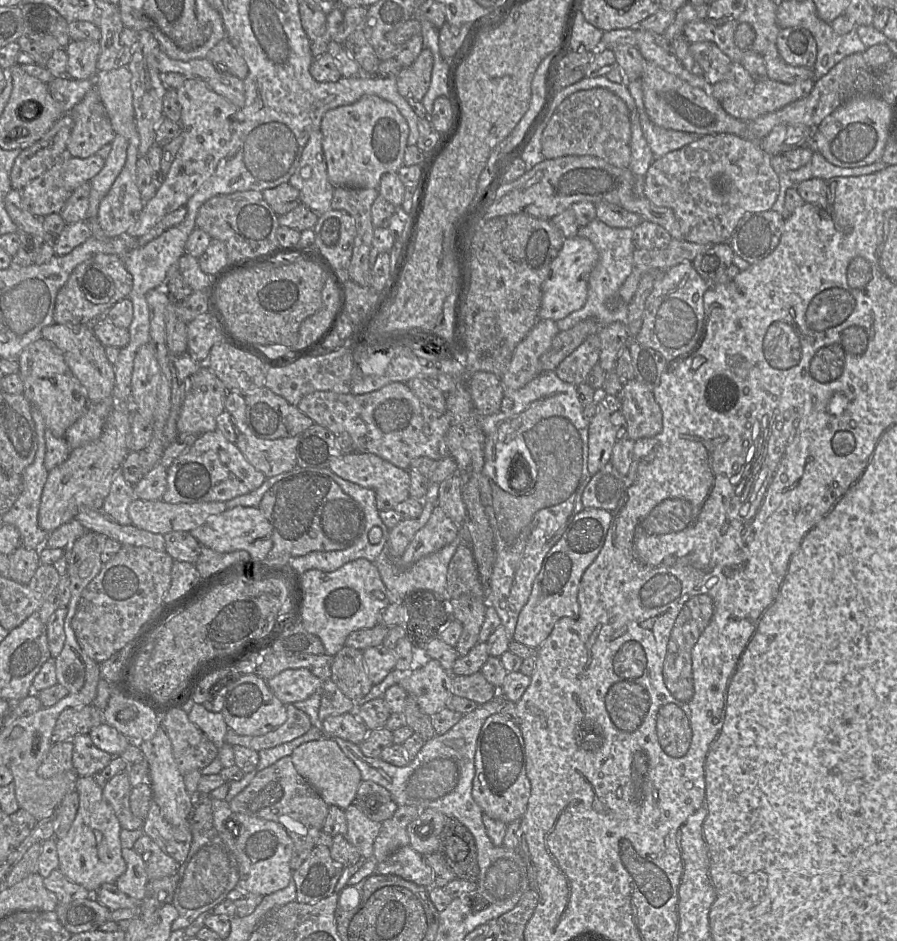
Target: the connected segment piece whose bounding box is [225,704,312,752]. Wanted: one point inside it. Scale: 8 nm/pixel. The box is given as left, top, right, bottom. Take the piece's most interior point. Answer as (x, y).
(297, 723)

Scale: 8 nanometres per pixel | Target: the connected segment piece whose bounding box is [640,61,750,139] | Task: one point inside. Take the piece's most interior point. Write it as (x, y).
(670, 102)

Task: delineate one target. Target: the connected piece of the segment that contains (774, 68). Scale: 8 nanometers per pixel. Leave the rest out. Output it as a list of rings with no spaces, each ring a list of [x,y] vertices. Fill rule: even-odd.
[[[776,44],[770,45],[762,57],[768,78],[771,80],[785,84],[794,84],[807,79],[816,80],[813,69],[787,64],[779,55]]]

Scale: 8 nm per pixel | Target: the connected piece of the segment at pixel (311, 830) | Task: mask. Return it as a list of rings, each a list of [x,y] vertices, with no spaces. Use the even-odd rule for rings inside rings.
[[[290,756],[282,757],[273,765],[259,771],[229,805],[233,813],[276,821],[284,827],[293,842],[290,860],[292,871],[299,868],[316,846],[316,839],[322,831],[329,809],[329,805],[314,788],[298,774]]]

